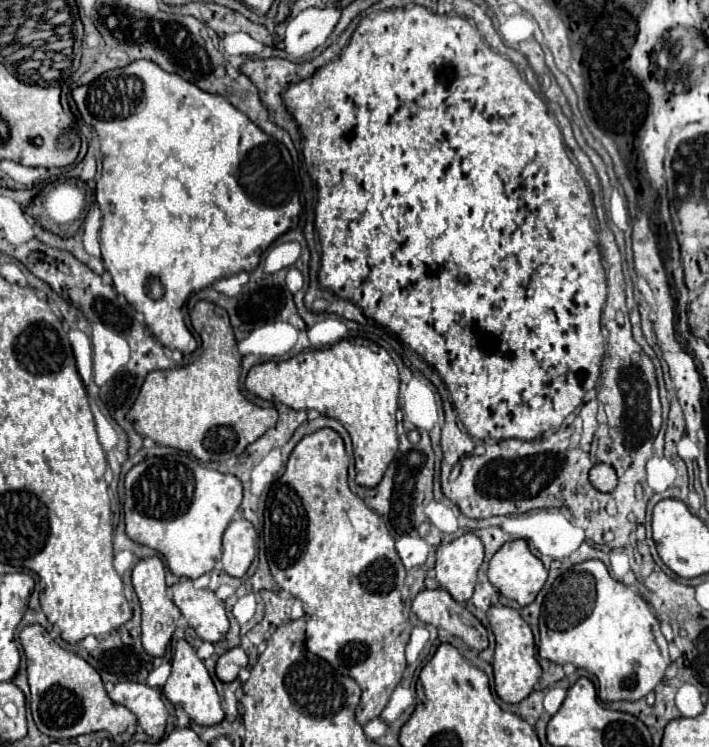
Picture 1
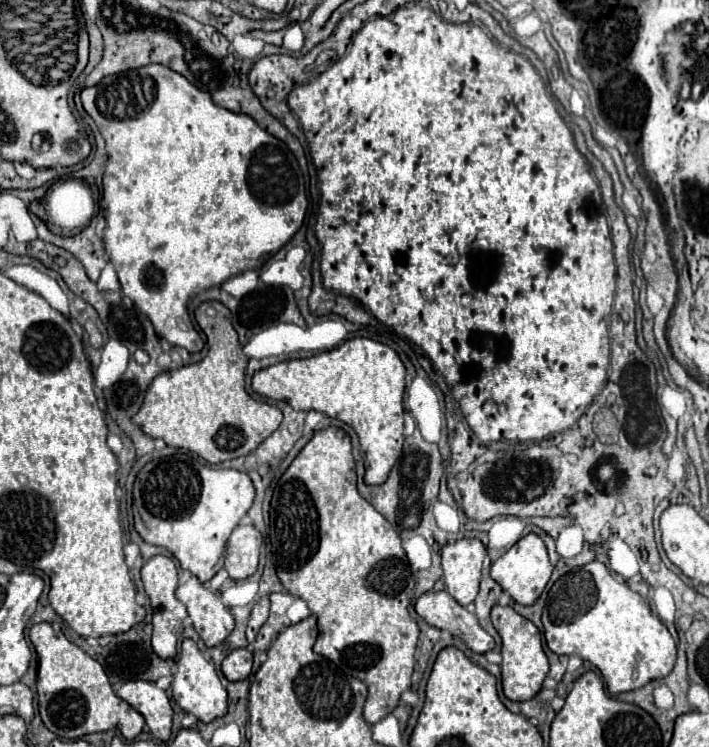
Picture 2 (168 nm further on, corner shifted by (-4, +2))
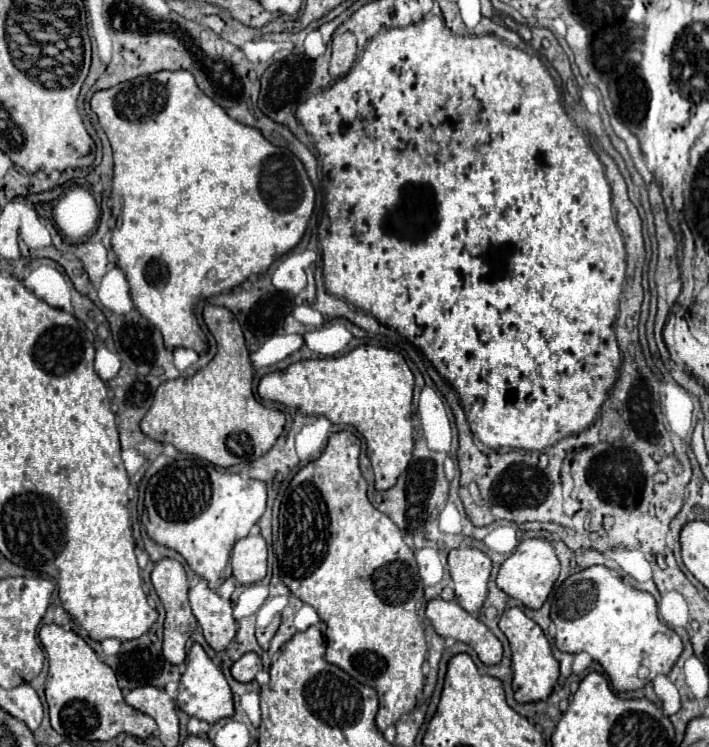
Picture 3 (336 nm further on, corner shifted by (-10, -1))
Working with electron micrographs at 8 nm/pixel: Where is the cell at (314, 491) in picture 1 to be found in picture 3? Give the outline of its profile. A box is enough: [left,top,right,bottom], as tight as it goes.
[276,432,426,730]

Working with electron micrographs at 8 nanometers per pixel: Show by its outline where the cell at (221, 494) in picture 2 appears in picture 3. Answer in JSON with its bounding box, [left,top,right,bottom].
[144,458,266,590]

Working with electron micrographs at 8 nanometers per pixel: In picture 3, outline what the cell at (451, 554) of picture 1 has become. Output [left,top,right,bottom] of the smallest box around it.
[448,546,492,614]

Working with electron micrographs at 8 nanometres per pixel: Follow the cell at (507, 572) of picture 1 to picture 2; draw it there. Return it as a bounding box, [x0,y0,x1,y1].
[490,533,552,605]

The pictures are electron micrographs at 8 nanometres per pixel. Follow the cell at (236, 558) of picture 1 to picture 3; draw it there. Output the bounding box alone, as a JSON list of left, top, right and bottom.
[232,534,268,584]

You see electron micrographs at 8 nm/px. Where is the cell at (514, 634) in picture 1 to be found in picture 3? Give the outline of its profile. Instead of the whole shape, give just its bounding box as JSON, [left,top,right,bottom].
[500,608,559,702]

